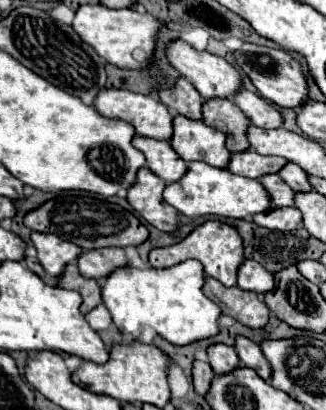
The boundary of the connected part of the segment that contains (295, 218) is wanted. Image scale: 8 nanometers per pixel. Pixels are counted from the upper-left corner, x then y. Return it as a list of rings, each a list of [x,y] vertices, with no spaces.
[[[296,207],[288,209],[270,209],[268,213],[258,213],[254,215],[254,223],[266,229],[276,229],[276,231],[294,231],[302,223],[302,213]]]

